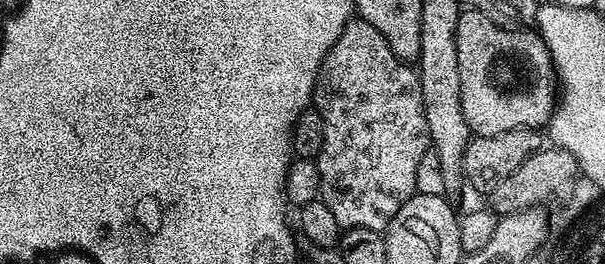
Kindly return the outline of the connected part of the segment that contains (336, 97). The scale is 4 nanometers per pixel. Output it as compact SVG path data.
M352 19L322 62L312 105L325 124L322 152L316 158L322 188L320 199L328 211L336 215L336 223L343 230L385 230L396 211L400 211L402 204L414 196L416 167L420 167L420 159L424 159L431 148L417 68L400 60L392 47L388 47L388 39L384 39L372 23Z

